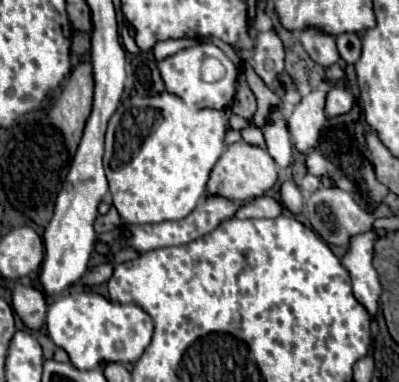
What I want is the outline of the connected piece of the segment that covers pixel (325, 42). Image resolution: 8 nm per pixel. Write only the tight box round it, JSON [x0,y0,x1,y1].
[299,28,339,68]

